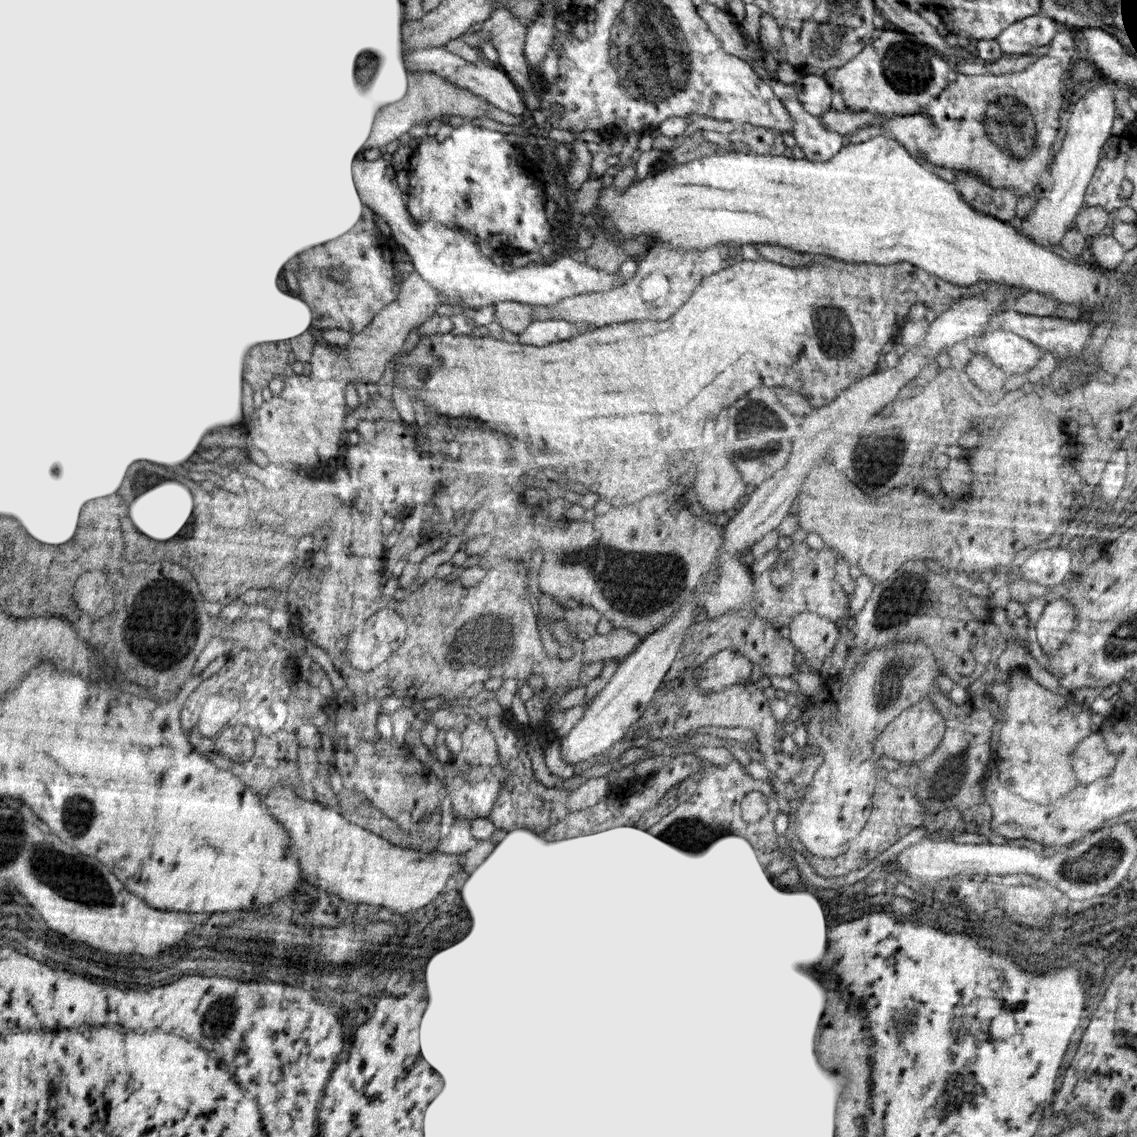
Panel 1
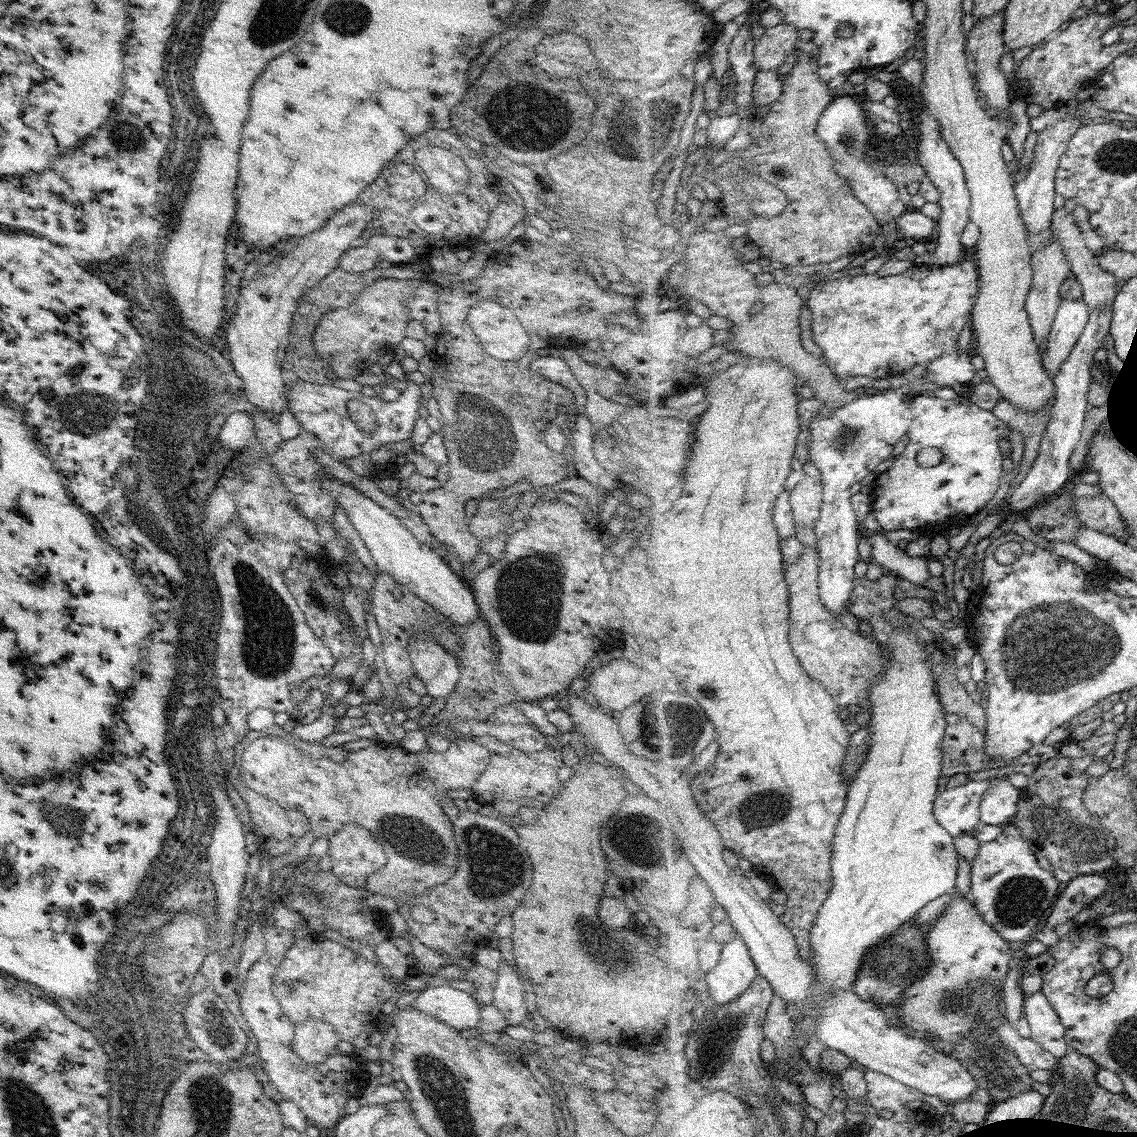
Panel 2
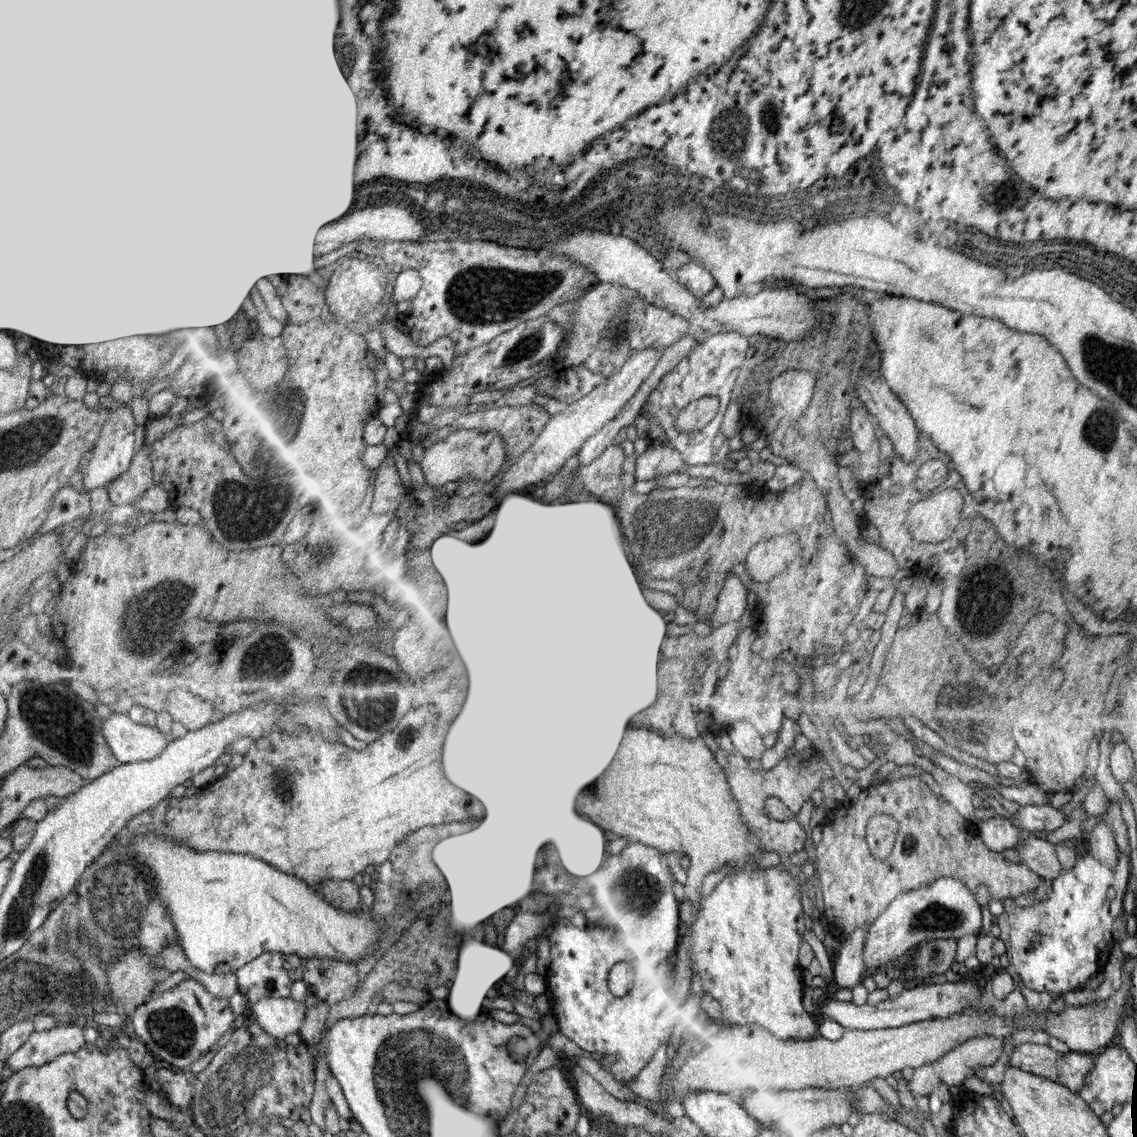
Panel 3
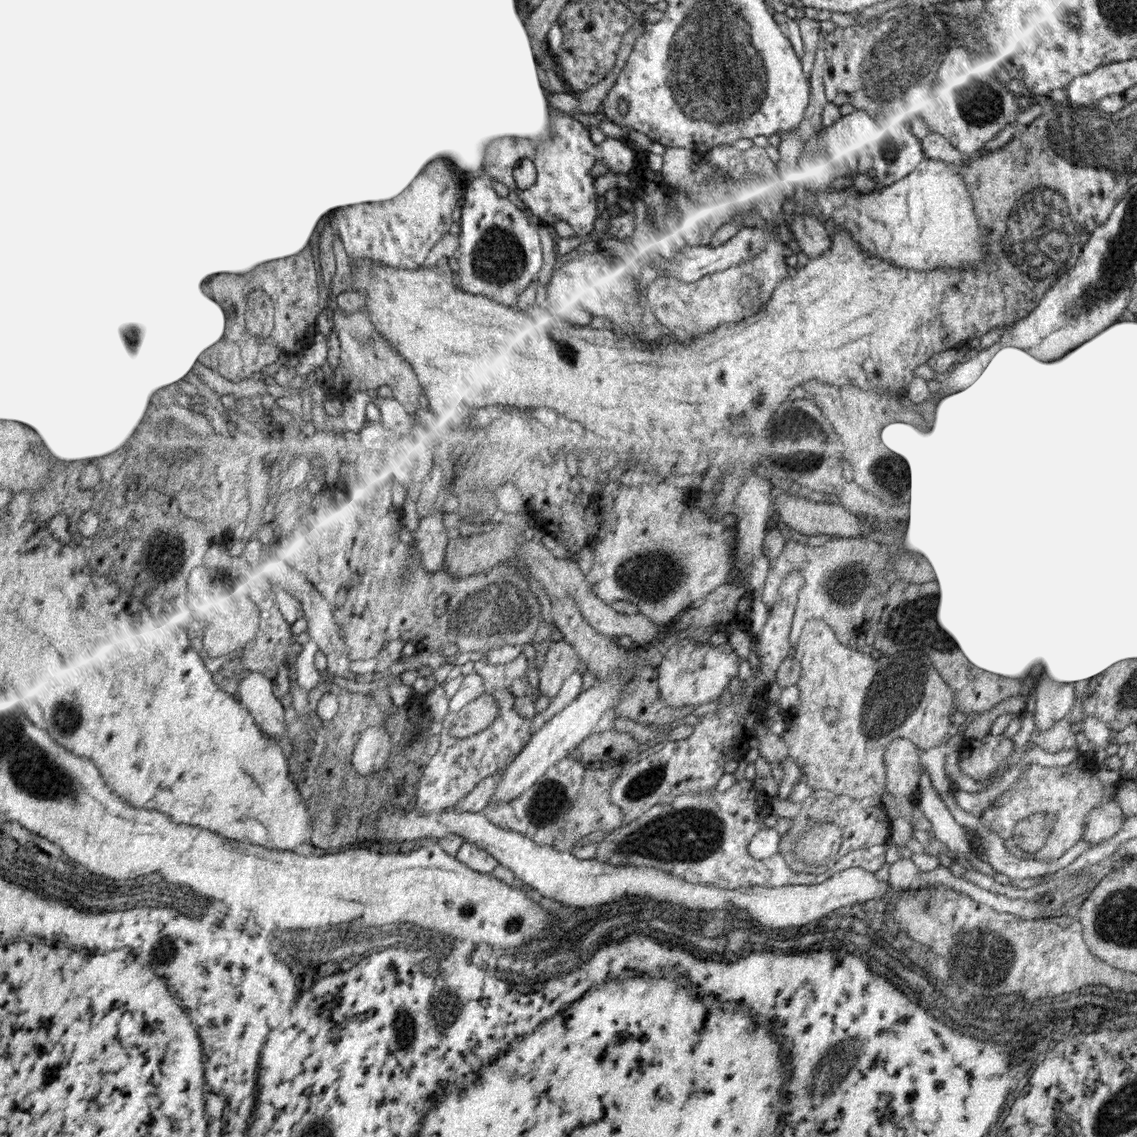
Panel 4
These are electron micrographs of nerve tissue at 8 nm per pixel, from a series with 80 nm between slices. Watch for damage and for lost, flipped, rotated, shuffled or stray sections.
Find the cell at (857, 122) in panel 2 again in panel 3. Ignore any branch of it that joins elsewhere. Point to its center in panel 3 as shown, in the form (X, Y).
(946, 911)

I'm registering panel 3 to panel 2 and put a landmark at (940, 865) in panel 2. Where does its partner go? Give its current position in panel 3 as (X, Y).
(211, 955)

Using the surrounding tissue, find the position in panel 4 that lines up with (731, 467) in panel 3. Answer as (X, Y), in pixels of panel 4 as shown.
(433, 672)

